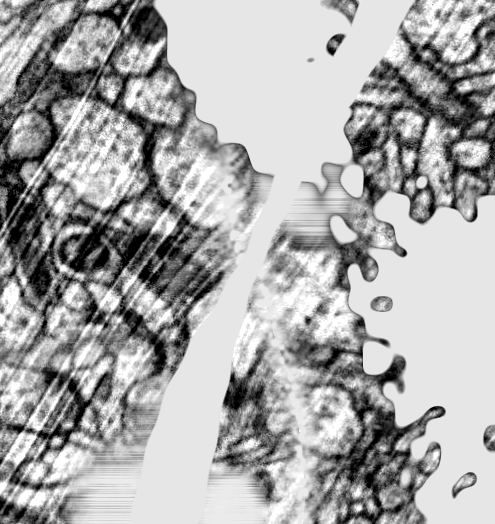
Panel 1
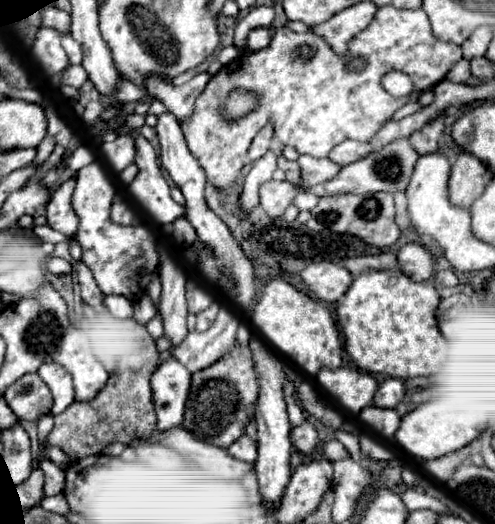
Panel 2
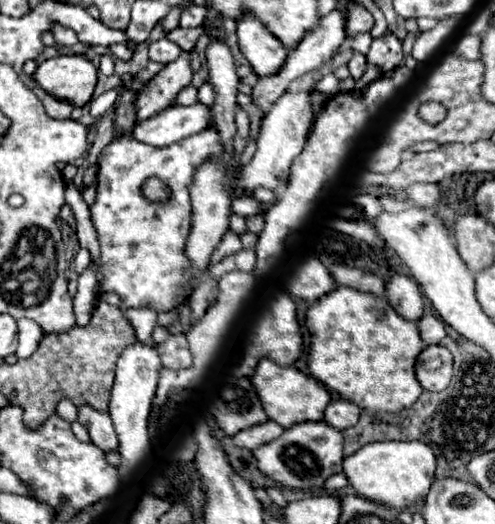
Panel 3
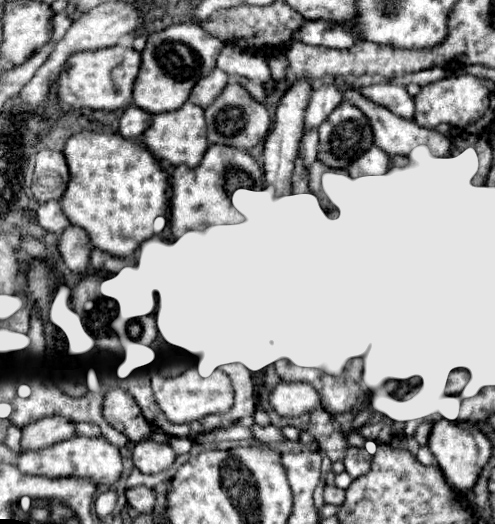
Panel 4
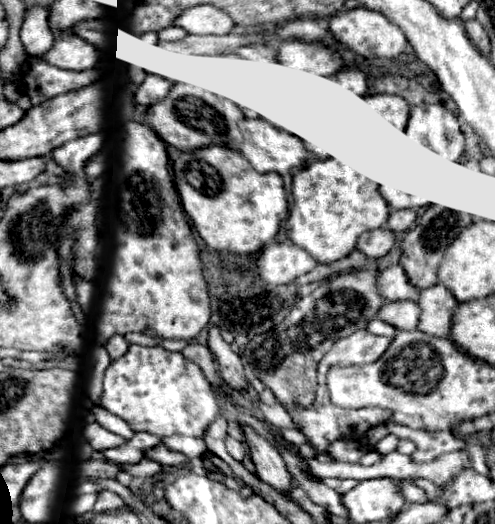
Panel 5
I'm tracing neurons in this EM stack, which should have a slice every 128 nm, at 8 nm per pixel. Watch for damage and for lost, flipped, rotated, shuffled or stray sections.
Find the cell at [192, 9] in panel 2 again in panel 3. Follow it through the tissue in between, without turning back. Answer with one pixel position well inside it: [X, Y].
[288, 8]

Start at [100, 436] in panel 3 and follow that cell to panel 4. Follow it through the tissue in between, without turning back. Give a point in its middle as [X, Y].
[395, 99]

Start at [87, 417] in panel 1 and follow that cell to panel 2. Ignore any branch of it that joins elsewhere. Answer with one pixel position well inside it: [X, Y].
[260, 37]

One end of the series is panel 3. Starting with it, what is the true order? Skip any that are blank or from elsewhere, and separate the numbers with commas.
3, 2, 4, 1, 5

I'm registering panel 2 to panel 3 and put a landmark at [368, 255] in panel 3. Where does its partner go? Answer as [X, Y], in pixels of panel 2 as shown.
[383, 237]

